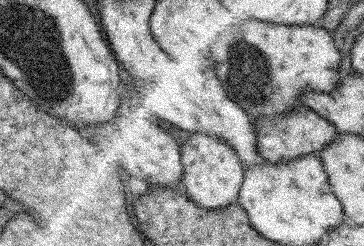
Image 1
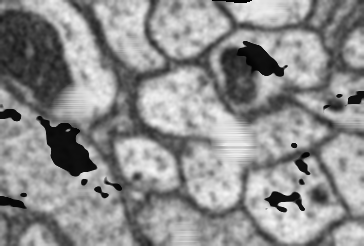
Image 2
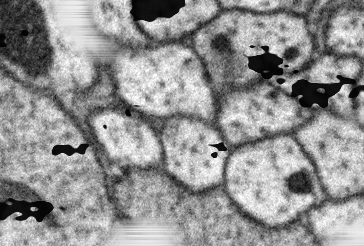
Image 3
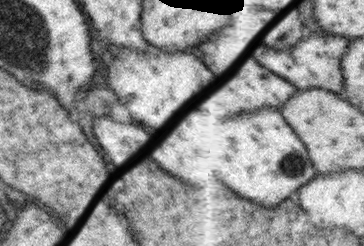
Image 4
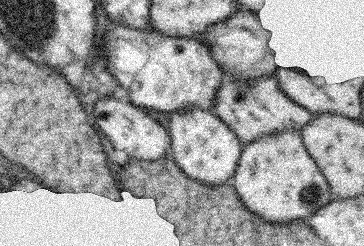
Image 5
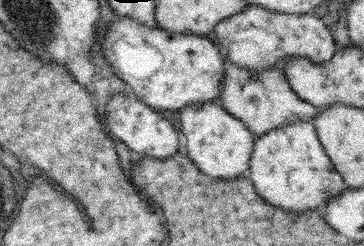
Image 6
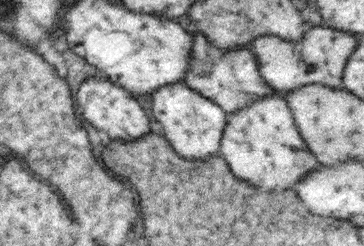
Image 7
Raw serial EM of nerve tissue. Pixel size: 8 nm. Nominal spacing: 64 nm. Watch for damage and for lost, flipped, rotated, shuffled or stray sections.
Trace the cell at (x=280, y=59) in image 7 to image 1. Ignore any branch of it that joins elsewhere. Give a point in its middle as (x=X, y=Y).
(x=362, y=105)

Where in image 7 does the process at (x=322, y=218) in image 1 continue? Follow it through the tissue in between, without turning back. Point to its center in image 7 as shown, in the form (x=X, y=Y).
(x=261, y=146)

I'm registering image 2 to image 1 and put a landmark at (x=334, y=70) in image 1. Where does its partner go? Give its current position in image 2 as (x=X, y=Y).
(x=328, y=74)

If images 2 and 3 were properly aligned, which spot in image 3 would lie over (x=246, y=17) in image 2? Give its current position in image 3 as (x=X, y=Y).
(x=233, y=4)

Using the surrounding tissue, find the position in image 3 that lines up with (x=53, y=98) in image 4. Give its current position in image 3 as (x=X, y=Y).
(x=49, y=87)

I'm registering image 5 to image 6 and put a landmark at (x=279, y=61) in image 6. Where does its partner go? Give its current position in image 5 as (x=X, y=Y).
(x=269, y=61)

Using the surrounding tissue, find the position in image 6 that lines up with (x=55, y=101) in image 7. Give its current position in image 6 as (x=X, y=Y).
(x=81, y=111)

